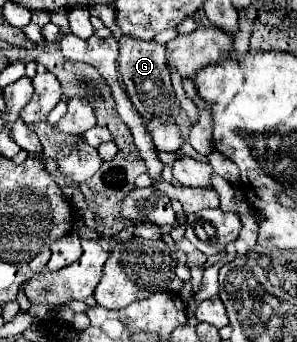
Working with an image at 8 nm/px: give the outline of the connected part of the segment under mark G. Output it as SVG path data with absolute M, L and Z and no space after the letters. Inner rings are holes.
M122 38L120 40L120 56L118 56L118 70L126 84L128 98L132 100L134 108L148 120L168 120L176 116L180 110L180 102L176 100L174 88L170 84L170 72L166 66L166 46L158 44L156 40L136 40L136 38Z

